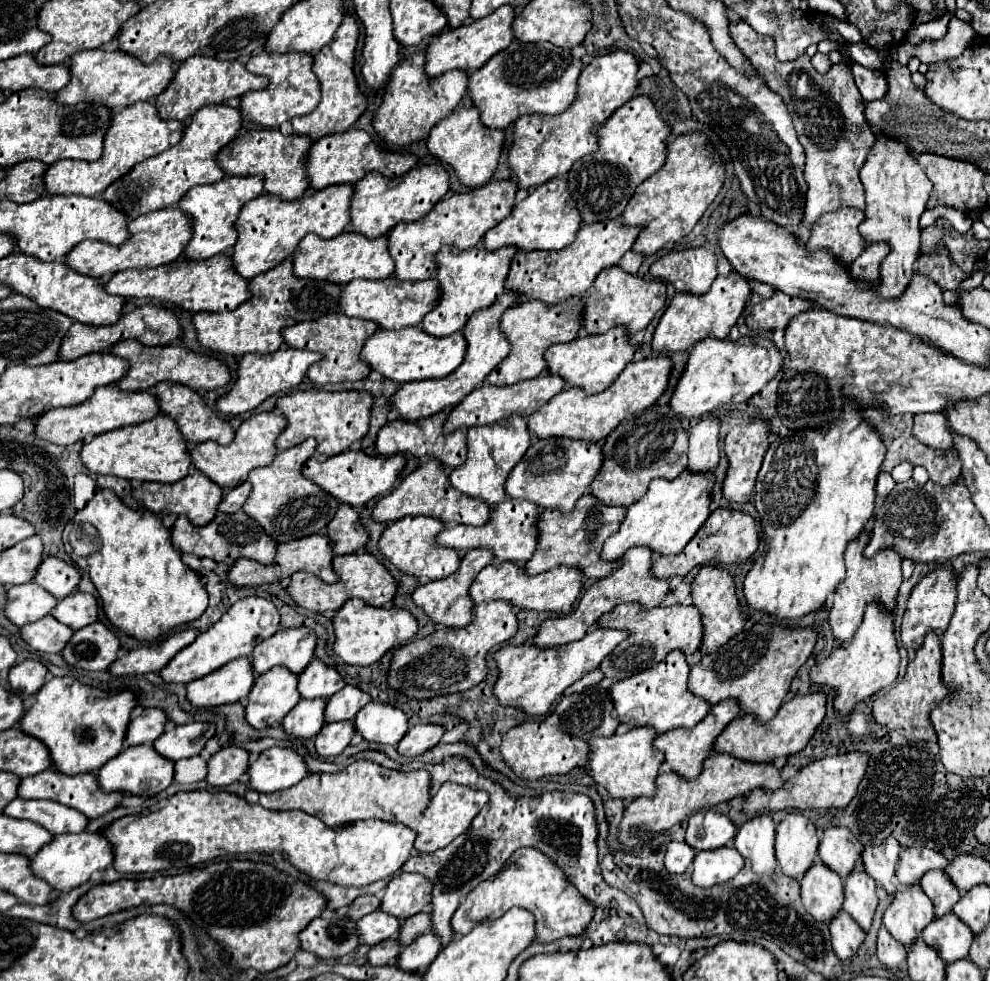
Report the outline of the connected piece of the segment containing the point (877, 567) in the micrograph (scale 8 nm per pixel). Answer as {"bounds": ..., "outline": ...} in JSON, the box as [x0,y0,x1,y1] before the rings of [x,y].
{"bounds":[830,531,902,645],"outline":[[[864,531],[864,535],[860,535],[860,539],[854,539],[852,543],[848,543],[848,547],[844,551],[846,577],[840,583],[840,587],[836,587],[832,609],[830,609],[830,627],[832,627],[832,633],[834,633],[838,645],[848,643],[848,639],[852,639],[852,635],[856,633],[856,629],[862,623],[862,613],[870,601],[878,601],[888,607],[896,605],[898,589],[902,583],[902,569],[900,569],[902,559],[890,547],[886,547],[884,551],[878,551],[872,559],[866,559],[864,547],[870,537],[872,537],[872,533]]]}

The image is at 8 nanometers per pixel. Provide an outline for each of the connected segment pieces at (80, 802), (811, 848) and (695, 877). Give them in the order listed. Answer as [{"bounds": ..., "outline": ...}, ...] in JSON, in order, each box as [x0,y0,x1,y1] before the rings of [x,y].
[{"bounds":[18,769,126,819],"outline":[[[48,769],[48,771],[42,771],[38,775],[24,777],[20,787],[18,787],[18,795],[22,799],[52,799],[52,801],[58,801],[58,803],[64,803],[68,807],[82,811],[90,819],[96,819],[96,817],[116,809],[122,803],[122,799],[126,797],[126,795],[104,795],[104,791],[100,791],[100,787],[96,787],[96,775],[94,773],[64,775],[56,769]]]},{"bounds":[774,813,818,879],"outline":[[[788,813],[776,827],[774,849],[780,869],[790,877],[800,879],[818,855],[816,827],[802,813]]]},{"bounds":[692,847,744,887],"outline":[[[718,847],[716,851],[700,851],[692,863],[692,881],[698,887],[726,883],[744,867],[744,857],[734,847]]]}]

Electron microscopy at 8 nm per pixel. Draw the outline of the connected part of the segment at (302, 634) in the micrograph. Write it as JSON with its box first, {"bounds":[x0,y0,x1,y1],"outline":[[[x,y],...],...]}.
{"bounds":[252,627,316,675],"outline":[[[308,627],[280,629],[276,635],[256,645],[256,651],[252,653],[254,671],[260,675],[276,665],[284,665],[300,675],[314,657],[316,641],[316,633]]]}

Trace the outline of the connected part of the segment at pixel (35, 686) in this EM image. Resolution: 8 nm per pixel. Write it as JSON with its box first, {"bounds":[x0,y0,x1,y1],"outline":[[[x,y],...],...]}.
{"bounds":[8,659,48,697],"outline":[[[26,659],[10,669],[8,681],[16,693],[28,697],[40,691],[40,687],[46,683],[46,675],[48,675],[48,669],[44,663],[36,659]]]}

